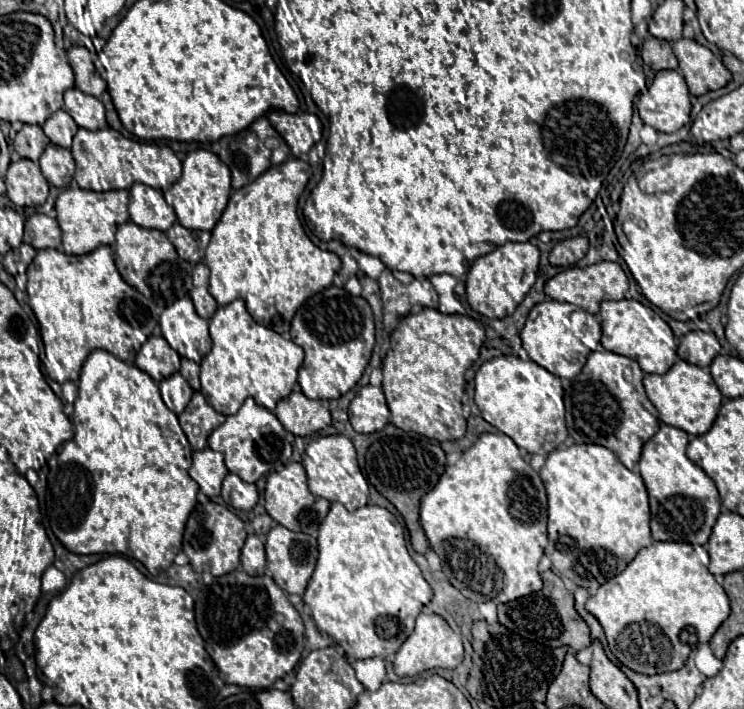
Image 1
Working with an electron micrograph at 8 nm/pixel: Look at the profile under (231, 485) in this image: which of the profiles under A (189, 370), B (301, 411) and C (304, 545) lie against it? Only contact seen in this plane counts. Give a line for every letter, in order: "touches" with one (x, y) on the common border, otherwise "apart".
A: apart
B: apart
C: apart

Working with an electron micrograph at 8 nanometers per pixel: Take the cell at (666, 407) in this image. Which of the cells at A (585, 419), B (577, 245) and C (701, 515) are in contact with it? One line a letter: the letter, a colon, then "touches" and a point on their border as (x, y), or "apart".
A: touches (650, 400)
B: apart
C: touches (677, 428)

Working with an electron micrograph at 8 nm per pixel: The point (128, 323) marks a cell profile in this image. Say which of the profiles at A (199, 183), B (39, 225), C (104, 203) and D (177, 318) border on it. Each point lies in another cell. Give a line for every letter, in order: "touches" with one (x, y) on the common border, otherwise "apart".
A: apart
B: touches (49, 248)
C: touches (87, 252)
D: touches (159, 319)

